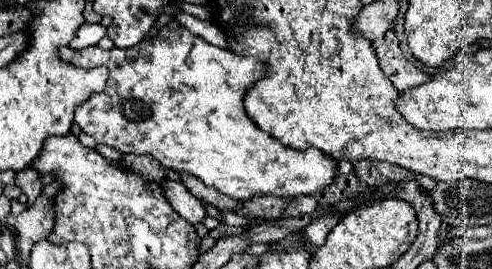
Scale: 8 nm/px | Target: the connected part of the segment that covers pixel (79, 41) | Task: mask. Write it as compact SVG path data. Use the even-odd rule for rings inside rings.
M83 24L77 32L75 38L71 40L71 48L87 48L87 46L95 46L103 36L105 36L107 28L103 24Z

